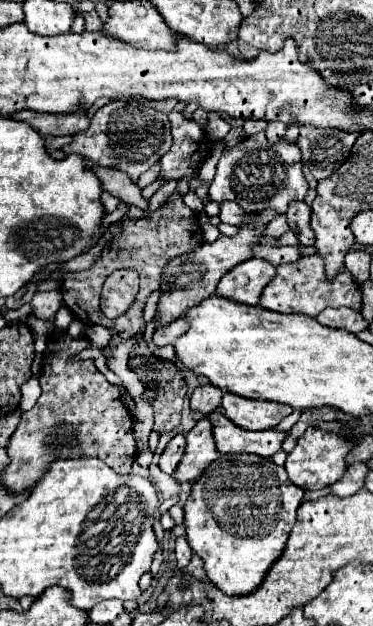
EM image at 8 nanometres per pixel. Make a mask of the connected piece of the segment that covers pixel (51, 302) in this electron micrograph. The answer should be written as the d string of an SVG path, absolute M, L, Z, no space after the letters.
M37 291L33 295L33 315L39 317L39 319L49 319L53 321L57 309L63 305L63 299L61 299L61 291Z

